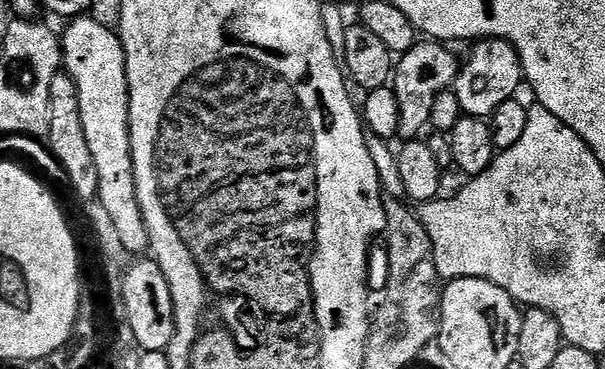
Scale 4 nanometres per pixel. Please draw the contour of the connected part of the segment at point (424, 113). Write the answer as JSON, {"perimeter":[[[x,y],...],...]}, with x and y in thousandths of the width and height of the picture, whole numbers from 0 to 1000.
{"perimeter":[[[712,106],[689,108],[688,122],[660,146],[651,176],[645,238],[658,268],[658,363],[668,382],[686,382],[711,339],[711,301],[717,301],[717,268],[726,252],[742,249],[760,201],[762,157],[745,144],[739,119]]]}

